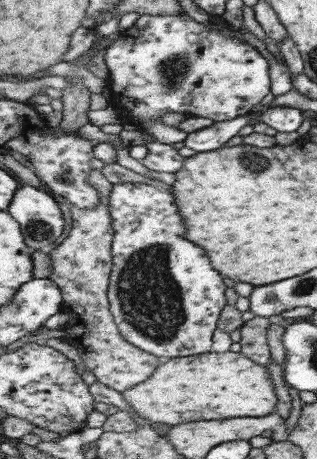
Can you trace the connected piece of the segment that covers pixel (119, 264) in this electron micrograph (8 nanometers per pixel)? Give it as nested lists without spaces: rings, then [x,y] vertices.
[[[130,182],[115,184],[109,203],[116,232],[112,249],[112,281],[108,289],[113,316],[127,341],[161,359],[211,352],[214,334],[227,306],[225,279],[211,263],[207,251],[185,239],[187,227],[181,223],[183,215],[177,203],[176,195],[167,190]]]

